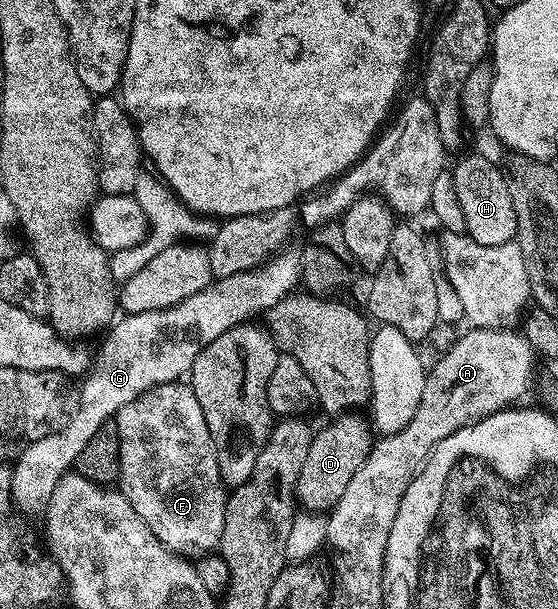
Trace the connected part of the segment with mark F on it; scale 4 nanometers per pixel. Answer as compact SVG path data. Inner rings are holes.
M169 386L155 387L152 393L140 396L125 409L126 424L123 422L118 429L122 458L120 490L132 509L140 513L148 529L152 529L152 533L168 550L183 557L202 557L219 550L224 533L228 488L220 477L220 465L216 461L212 433L208 433L200 401L196 401L193 391L186 389L183 390L182 399L176 400L173 407L169 399L170 391ZM166 423L174 426L174 435L170 435Z

